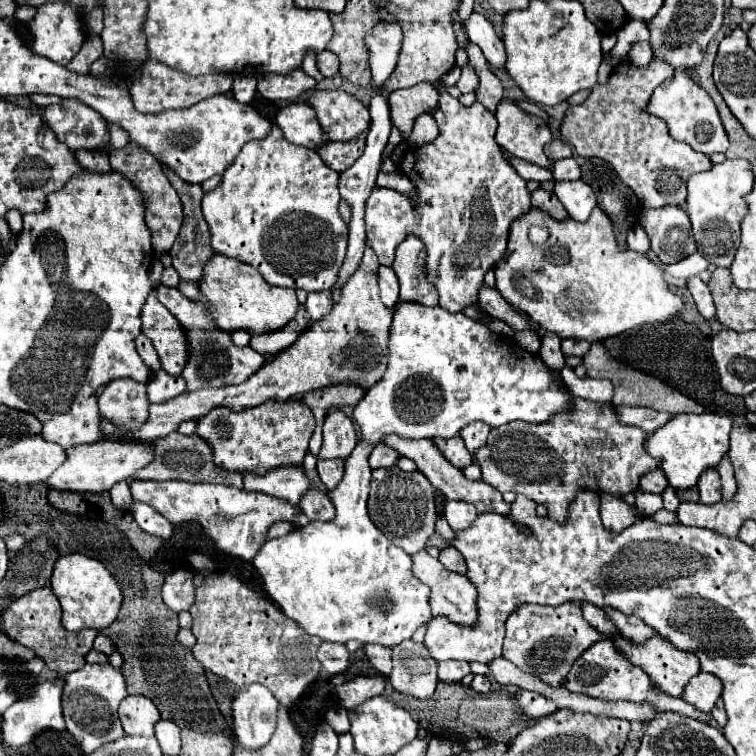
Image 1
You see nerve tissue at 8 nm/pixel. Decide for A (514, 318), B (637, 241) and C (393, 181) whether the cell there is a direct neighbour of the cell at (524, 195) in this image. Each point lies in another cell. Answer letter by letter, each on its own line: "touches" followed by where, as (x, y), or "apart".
A: touches (479, 291)
B: apart
C: touches (399, 191)

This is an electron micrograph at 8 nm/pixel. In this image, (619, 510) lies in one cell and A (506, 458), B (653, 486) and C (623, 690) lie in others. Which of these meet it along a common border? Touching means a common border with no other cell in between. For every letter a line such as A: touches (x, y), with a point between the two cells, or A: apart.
A: touches (611, 495)
B: apart
C: apart

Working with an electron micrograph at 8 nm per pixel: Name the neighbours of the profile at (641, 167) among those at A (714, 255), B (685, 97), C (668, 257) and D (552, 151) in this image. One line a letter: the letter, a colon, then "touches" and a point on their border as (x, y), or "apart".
A: touches (688, 180)
B: touches (664, 120)
C: touches (660, 207)
D: touches (569, 146)

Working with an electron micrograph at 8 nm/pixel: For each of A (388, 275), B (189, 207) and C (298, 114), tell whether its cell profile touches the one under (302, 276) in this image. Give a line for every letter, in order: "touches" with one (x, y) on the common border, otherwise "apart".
A: apart
B: touches (206, 224)
C: touches (291, 141)

